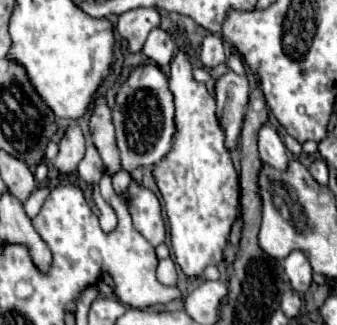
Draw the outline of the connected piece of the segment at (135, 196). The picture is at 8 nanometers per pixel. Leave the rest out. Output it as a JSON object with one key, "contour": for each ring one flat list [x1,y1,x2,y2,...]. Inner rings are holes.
{"contour":[[132,184,130,186,130,214,134,228,154,246,162,244,166,238,166,226,162,220,162,208,156,194,144,186]]}

